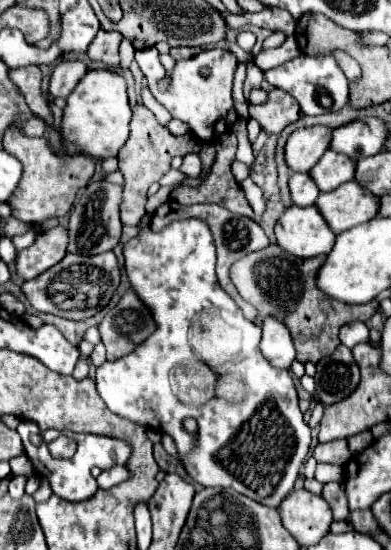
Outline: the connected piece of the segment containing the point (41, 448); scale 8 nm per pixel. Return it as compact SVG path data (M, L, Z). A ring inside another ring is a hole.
M22 420L18 426L18 434L22 436L22 444L26 450L26 456L32 460L36 474L44 476L50 480L50 486L54 490L56 496L60 496L62 500L68 502L80 502L86 500L90 496L94 496L94 492L98 490L96 480L90 474L90 468L94 466L116 466L116 464L126 464L126 460L130 458L130 444L126 444L126 440L118 440L118 438L110 438L110 436L98 436L98 434L74 434L74 432L60 432L60 430L46 430L40 432L38 424L30 422L30 420ZM66 434L68 438L72 438L76 442L76 452L72 458L54 458L48 450L48 444L52 440L56 440L58 436Z

